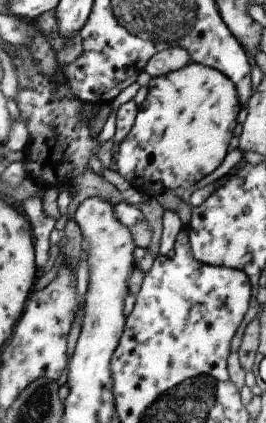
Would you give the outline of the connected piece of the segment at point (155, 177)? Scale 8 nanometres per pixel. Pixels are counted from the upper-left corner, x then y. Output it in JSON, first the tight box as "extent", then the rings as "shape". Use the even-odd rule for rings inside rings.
{"extent":[109,61,242,198],"shape":[[[192,61],[164,77],[151,78],[147,88],[148,95],[139,105],[134,125],[112,156],[109,169],[119,173],[145,197],[156,198],[167,189],[190,189],[220,167],[229,153],[230,139],[239,129],[236,118],[242,105],[234,83],[224,73]]]}

